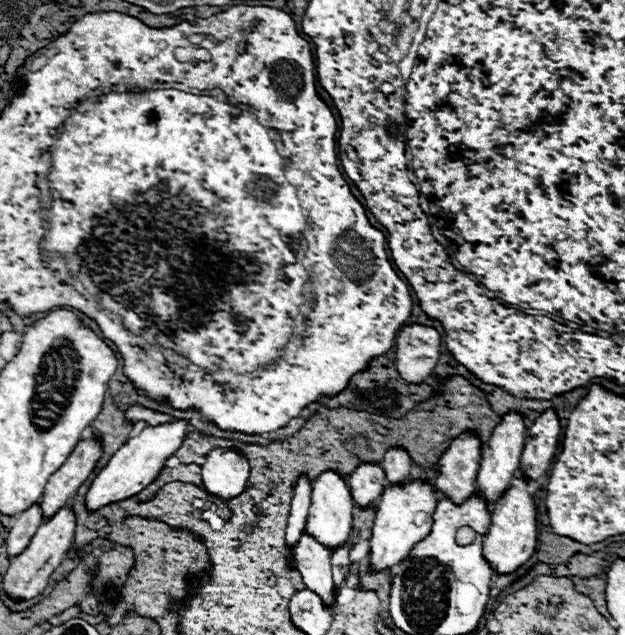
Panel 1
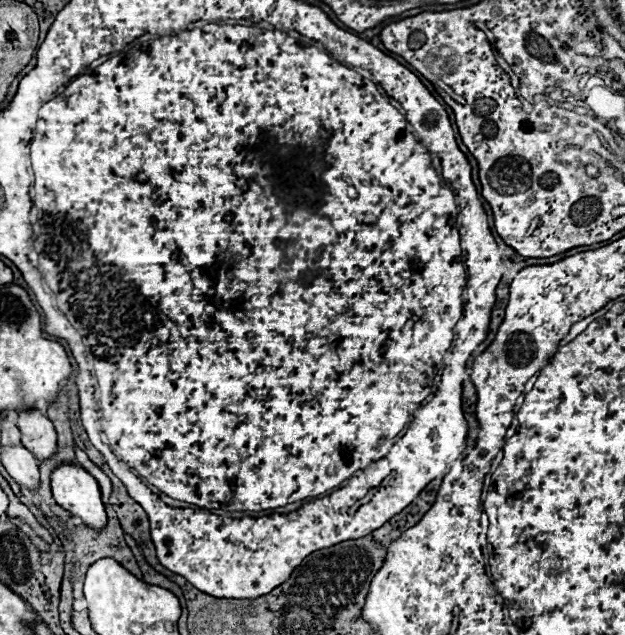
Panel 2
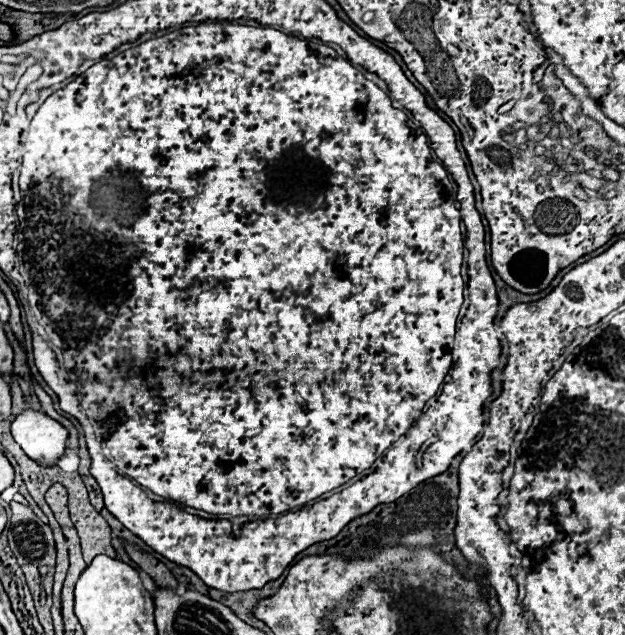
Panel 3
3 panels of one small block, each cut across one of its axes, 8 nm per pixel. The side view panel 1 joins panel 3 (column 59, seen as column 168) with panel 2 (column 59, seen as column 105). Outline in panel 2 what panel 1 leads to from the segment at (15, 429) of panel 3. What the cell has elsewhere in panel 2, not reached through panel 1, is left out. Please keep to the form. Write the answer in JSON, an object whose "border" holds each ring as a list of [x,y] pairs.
{"border":[[[64,464],[52,472],[52,492],[58,506],[78,516],[92,530],[104,530],[106,510],[98,482],[78,464]]]}

